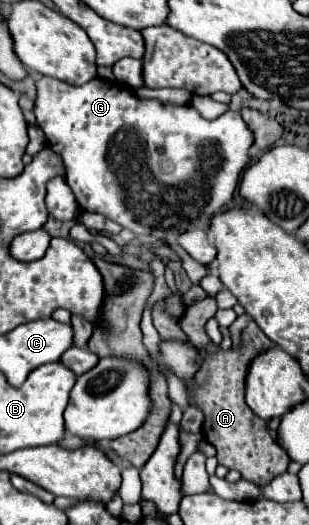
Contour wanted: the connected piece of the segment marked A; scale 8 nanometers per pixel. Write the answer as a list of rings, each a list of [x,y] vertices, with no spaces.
[[[249,314],[239,316],[231,324],[231,332],[241,332],[241,340],[235,342],[229,352],[219,350],[217,354],[205,356],[205,362],[199,366],[195,378],[185,386],[191,388],[191,404],[203,408],[203,436],[209,444],[217,448],[219,464],[227,466],[229,470],[237,470],[243,480],[249,480],[255,486],[263,488],[275,476],[285,474],[291,460],[287,452],[271,438],[271,434],[267,432],[267,424],[259,416],[255,416],[251,408],[245,404],[245,378],[251,360],[263,350],[275,348],[275,342],[271,342],[263,334],[263,330],[255,324],[255,320]]]

